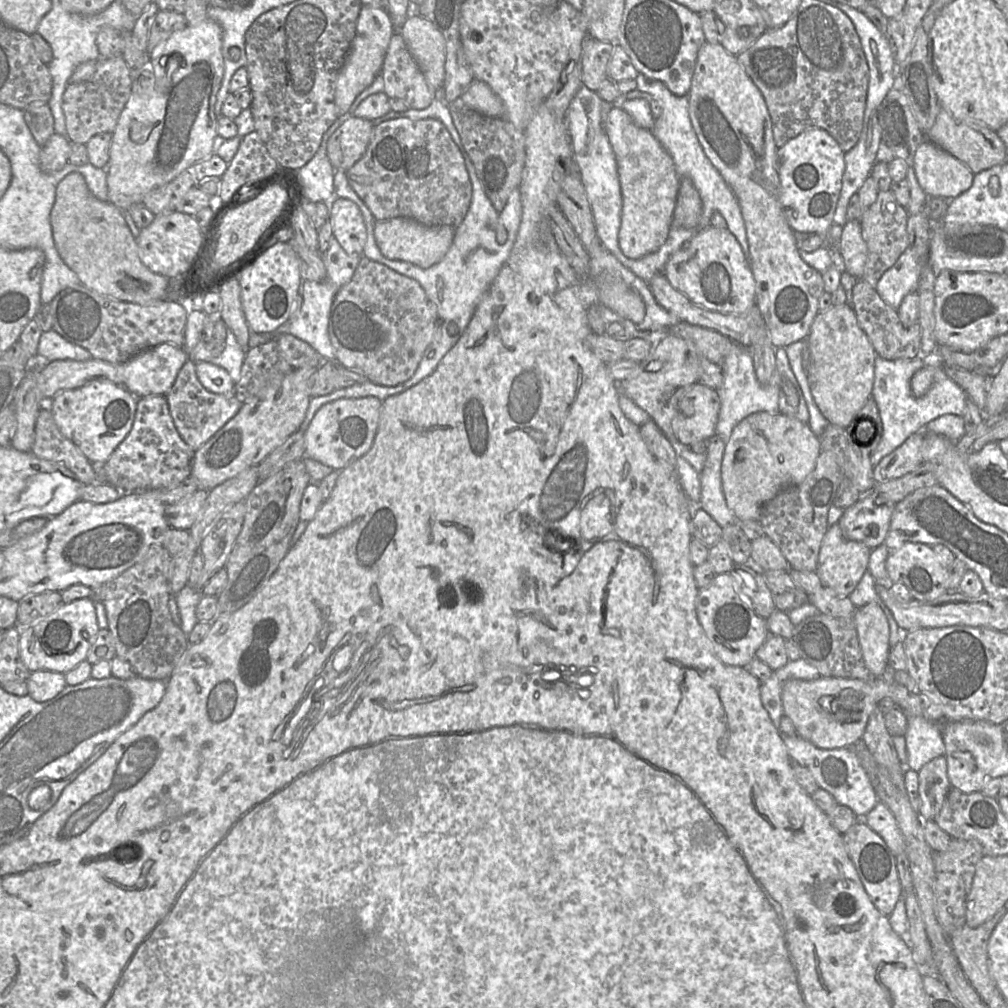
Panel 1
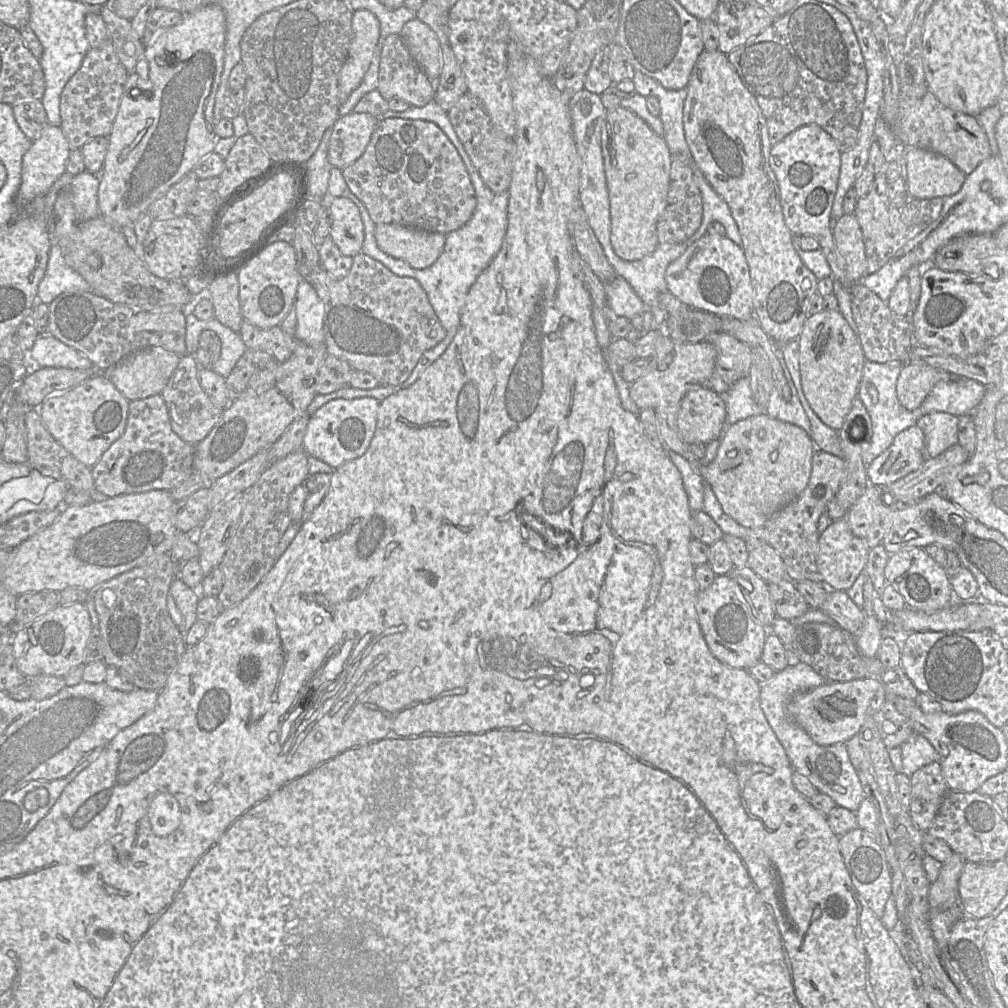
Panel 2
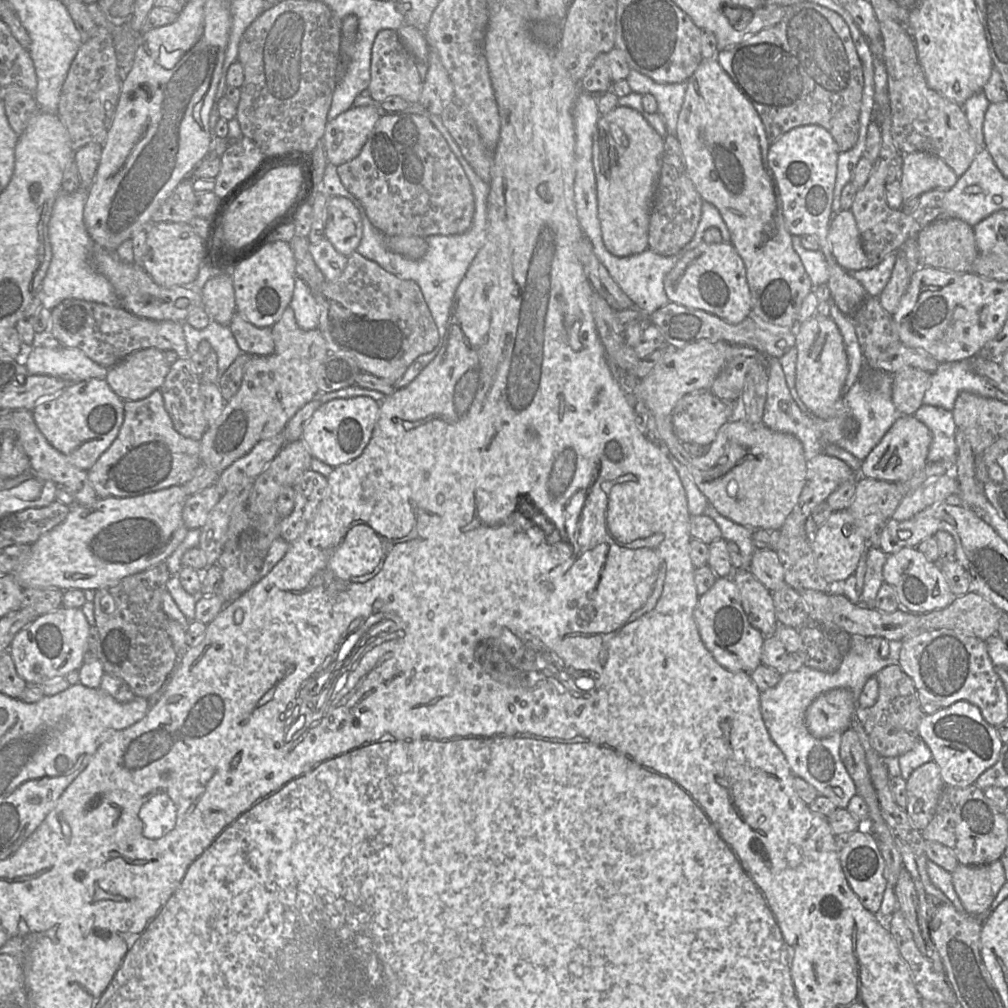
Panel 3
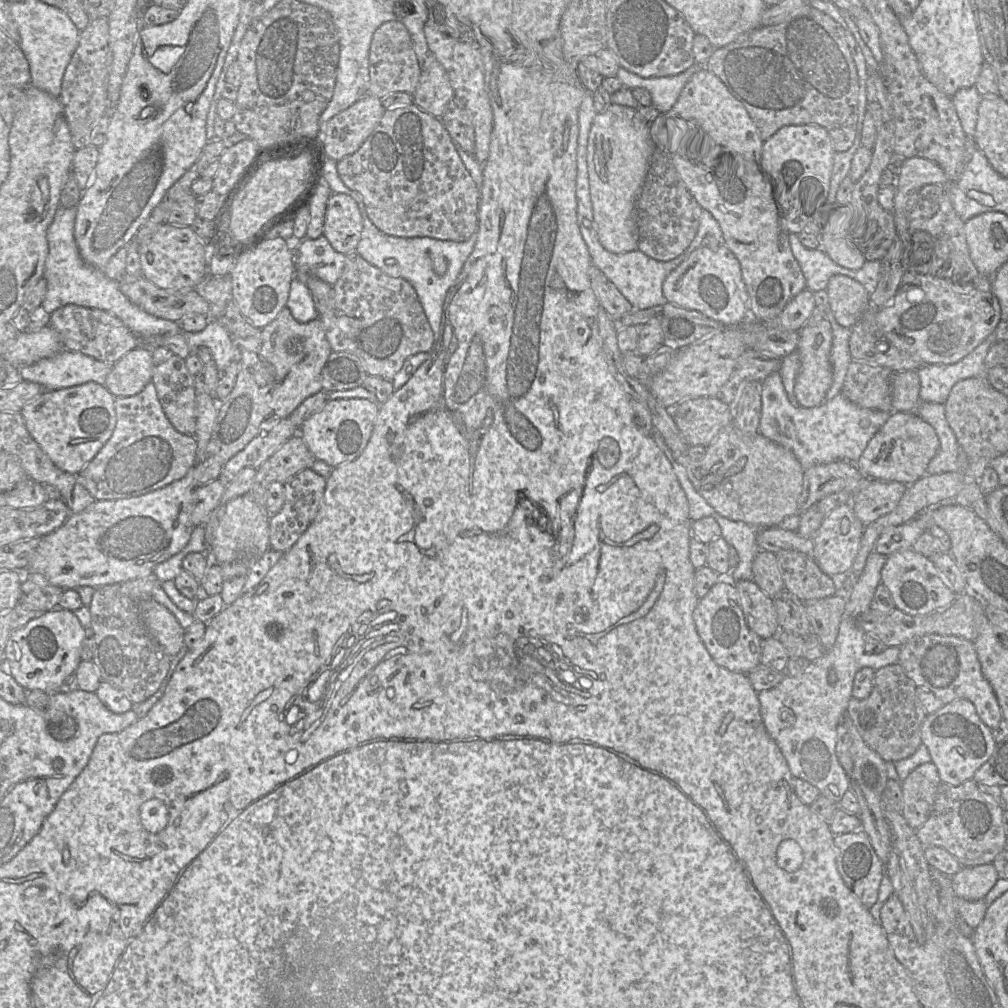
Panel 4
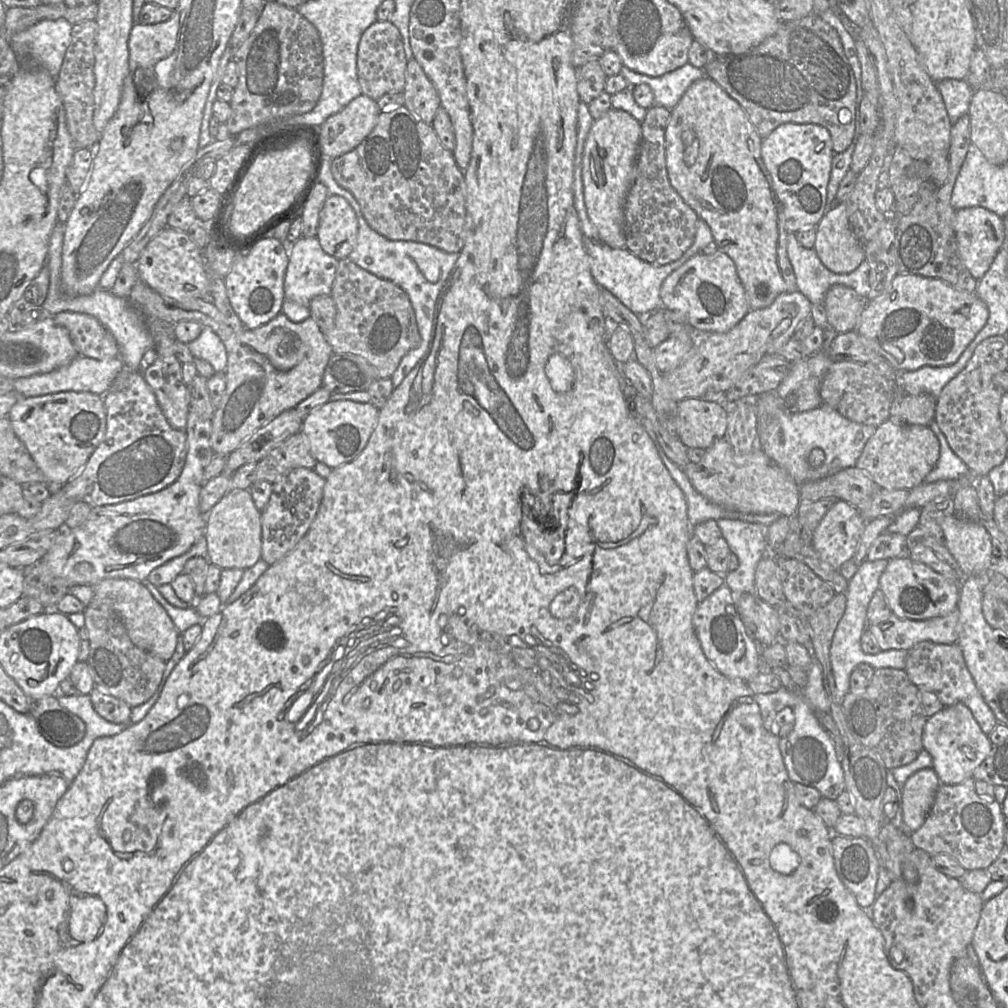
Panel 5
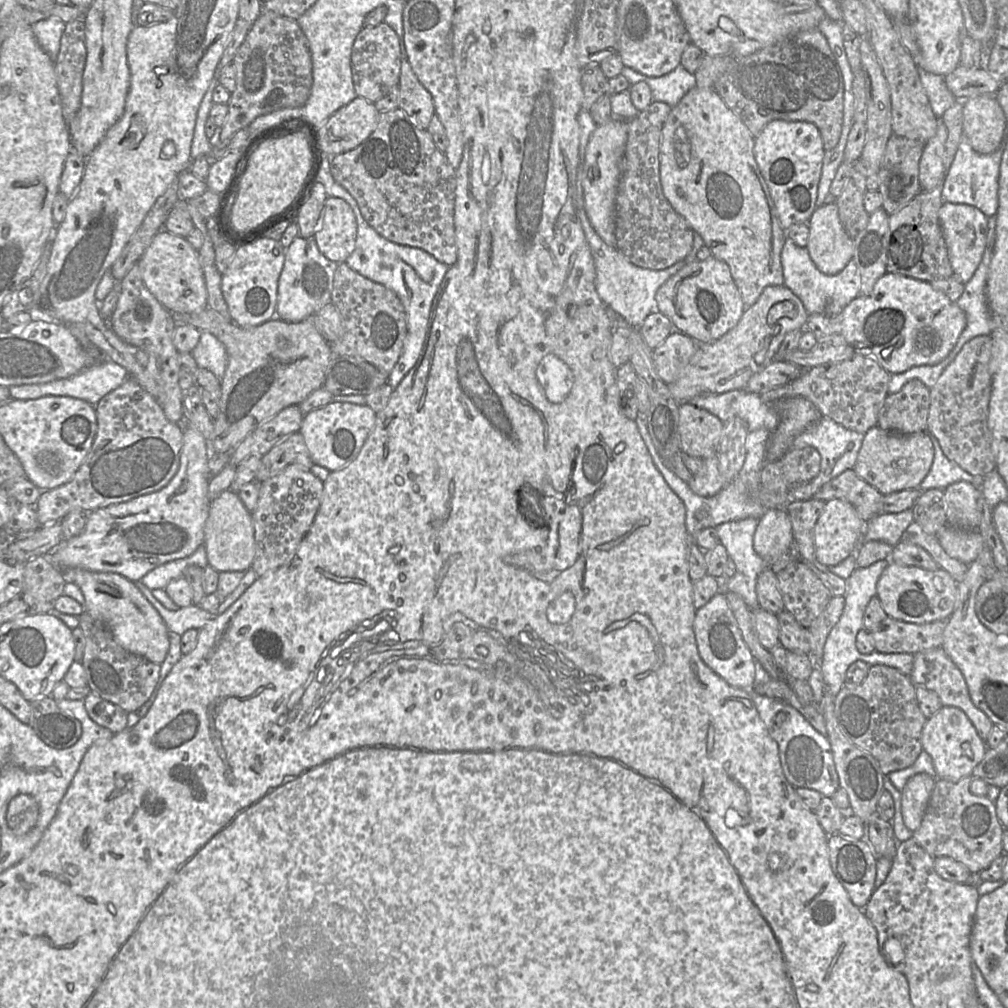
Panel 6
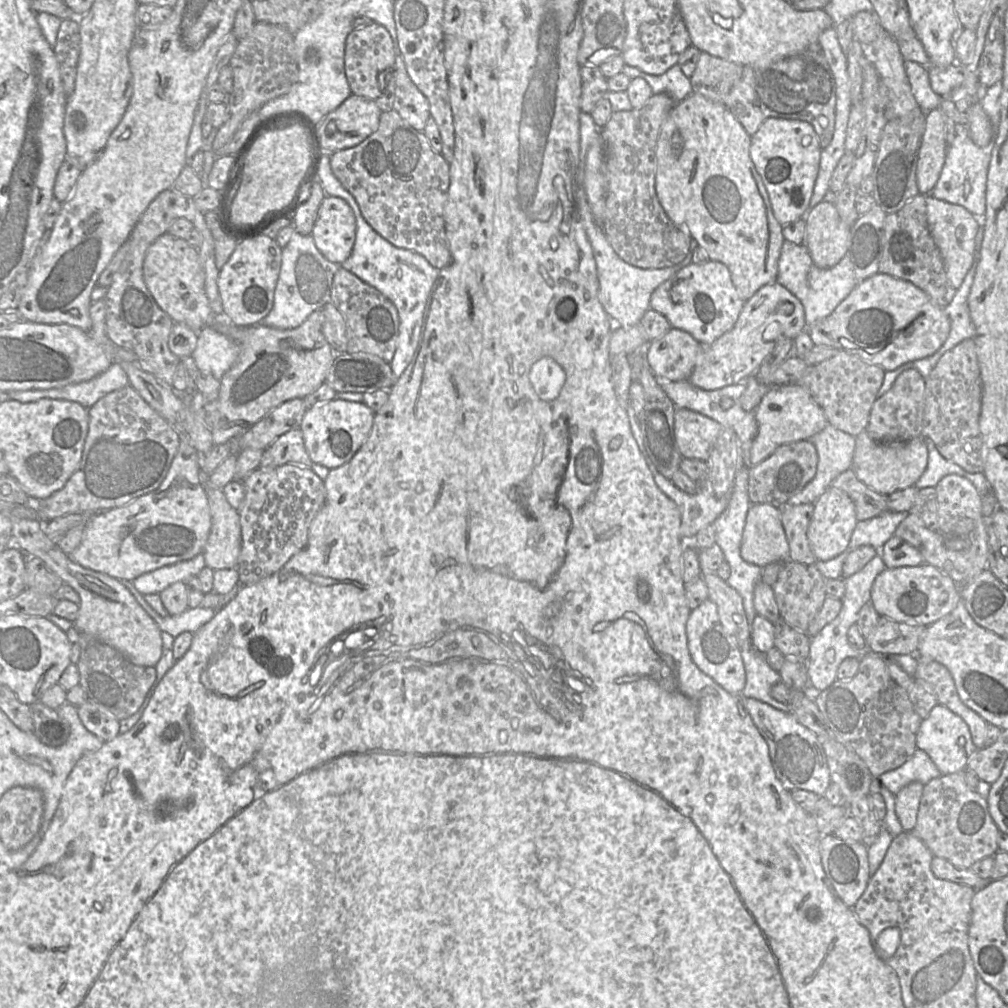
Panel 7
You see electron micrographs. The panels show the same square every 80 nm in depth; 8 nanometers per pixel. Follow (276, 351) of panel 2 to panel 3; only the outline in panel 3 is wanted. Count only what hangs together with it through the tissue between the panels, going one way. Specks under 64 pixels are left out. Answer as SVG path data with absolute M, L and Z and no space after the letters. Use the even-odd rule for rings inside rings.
M237 310L233 314L230 328L242 353L267 356L274 352L271 328L258 328L246 320Z

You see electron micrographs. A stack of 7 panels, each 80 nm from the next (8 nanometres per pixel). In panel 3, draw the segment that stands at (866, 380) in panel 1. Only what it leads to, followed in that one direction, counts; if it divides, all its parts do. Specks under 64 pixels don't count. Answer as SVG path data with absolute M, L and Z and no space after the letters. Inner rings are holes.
M830 316L811 317L797 326L795 347L795 387L798 396L814 415L822 419L833 417L840 409L843 385L848 374L847 355L838 326Z

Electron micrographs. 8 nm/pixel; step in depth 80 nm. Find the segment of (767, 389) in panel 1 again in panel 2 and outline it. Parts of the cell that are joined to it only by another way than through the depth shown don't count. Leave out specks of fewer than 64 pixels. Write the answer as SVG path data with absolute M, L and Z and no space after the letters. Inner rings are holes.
M748 377L736 381L724 395L724 401L726 404L725 428L741 419L765 413L764 408L753 399Z

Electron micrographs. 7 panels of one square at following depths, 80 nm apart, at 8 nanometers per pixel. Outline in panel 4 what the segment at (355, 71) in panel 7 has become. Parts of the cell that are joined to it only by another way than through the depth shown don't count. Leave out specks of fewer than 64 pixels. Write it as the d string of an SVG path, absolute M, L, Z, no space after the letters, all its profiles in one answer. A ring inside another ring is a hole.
M393 21L380 25L373 34L369 49L368 94L380 100L397 92L406 92L412 95L419 82L420 73L420 64L410 35L400 24Z

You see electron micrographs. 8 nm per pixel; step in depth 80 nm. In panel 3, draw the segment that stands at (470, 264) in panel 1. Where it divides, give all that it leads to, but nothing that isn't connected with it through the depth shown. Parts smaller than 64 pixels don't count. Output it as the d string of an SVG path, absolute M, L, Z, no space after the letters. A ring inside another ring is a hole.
M412 104L402 111L388 111L392 113L417 113L428 117L434 126L441 132L452 152L457 157L462 165L469 182L472 186L475 202L475 212L471 227L462 234L457 235L430 235L425 237L428 248L423 257L420 259L409 259L401 254L395 253L387 249L384 244L385 235L379 231L367 217L365 208L352 193L350 193L343 185L337 172L337 166L329 163L326 165L324 176L321 184L321 191L325 192L328 196L344 196L350 199L359 210L363 222L362 239L357 247L357 252L367 259L370 259L379 264L384 270L395 275L400 279L410 279L418 284L424 299L429 307L432 317L437 325L440 341L439 344L429 353L420 355L408 367L404 375L393 384L394 388L406 387L412 382L417 375L435 358L441 349L444 337L448 328L450 318L450 311L454 301L457 287L465 276L471 262L475 258L478 251L484 245L487 235L487 197L489 193L489 184L484 182L479 175L474 171L472 166L467 162L463 156L461 149L455 142L448 129L444 126L439 115L428 113L421 105Z

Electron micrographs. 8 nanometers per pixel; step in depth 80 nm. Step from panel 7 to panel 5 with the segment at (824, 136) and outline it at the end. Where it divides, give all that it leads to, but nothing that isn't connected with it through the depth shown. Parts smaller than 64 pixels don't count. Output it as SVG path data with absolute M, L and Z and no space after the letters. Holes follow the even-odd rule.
M812 12L797 20L781 22L778 30L758 46L742 54L712 55L703 68L705 74L723 88L744 109L750 122L762 139L766 138L775 128L784 123L812 123L825 127L831 135L834 153L845 151L854 139L856 128L856 80L837 31L826 23L819 14Z

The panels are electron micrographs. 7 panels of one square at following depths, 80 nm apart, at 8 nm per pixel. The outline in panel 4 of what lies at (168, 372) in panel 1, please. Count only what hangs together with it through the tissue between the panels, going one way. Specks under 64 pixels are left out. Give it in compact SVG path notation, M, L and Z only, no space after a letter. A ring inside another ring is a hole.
M145 346L137 347L113 364L104 384L113 396L136 395L151 382L156 366L151 351L151 348Z

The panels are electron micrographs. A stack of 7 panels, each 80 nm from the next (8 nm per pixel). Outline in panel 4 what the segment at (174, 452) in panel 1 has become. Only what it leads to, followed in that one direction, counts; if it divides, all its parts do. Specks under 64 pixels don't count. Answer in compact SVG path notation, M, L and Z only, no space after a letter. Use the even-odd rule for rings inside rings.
M148 383L141 392L114 400L116 425L111 437L77 474L78 481L96 500L132 498L152 492L181 479L196 463L196 441L194 436L179 433L164 414L153 383Z

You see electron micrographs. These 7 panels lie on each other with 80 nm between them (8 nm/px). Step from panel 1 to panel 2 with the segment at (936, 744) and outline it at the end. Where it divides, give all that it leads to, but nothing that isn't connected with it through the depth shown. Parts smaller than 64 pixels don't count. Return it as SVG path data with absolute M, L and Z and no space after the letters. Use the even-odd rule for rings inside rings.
M917 732L901 746L889 749L889 756L895 771L909 777L921 767L940 759L929 740Z

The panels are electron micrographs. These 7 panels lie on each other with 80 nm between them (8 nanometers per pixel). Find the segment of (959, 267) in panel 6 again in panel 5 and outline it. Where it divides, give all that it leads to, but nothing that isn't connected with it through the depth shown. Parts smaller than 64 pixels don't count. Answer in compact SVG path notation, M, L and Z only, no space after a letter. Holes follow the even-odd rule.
M982 207L962 208L955 212L954 229L963 264L975 279L980 280L989 270L1004 242L1002 217Z

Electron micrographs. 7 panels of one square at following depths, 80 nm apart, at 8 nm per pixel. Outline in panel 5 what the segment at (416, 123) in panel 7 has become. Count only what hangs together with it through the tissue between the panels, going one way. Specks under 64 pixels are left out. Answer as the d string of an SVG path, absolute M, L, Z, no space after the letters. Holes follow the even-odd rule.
M416 60L407 61L403 94L404 106L425 123L431 124L441 107L440 97L434 84Z

